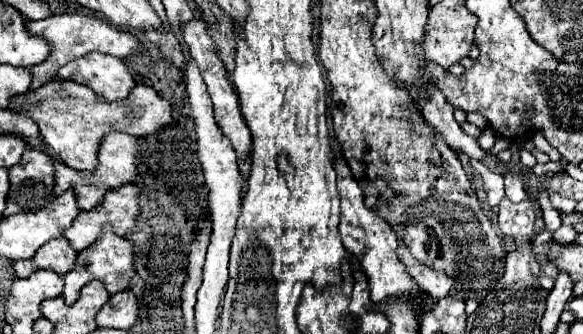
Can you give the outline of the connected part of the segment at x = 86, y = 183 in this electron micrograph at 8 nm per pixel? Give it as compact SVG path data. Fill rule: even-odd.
M109 132L109 136L105 136L105 140L101 140L101 148L99 148L99 166L95 170L73 170L61 162L53 162L55 164L55 186L53 186L53 194L59 196L65 190L73 190L77 196L77 204L81 210L93 210L103 202L103 196L107 192L107 188L119 188L127 182L135 182L137 180L137 164L135 164L135 156L137 156L137 140L129 134L121 134L121 132Z

